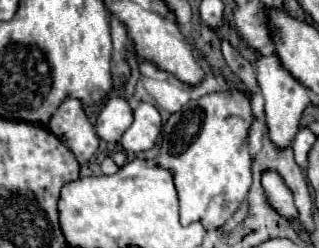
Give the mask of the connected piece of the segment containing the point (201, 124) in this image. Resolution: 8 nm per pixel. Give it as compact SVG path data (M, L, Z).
M240 90L210 92L198 100L186 104L180 112L172 114L162 128L162 146L156 164L168 168L174 176L174 184L180 198L180 222L202 222L206 230L216 230L226 224L238 206L244 202L252 184L252 156L248 152L248 134L254 122L250 98Z

